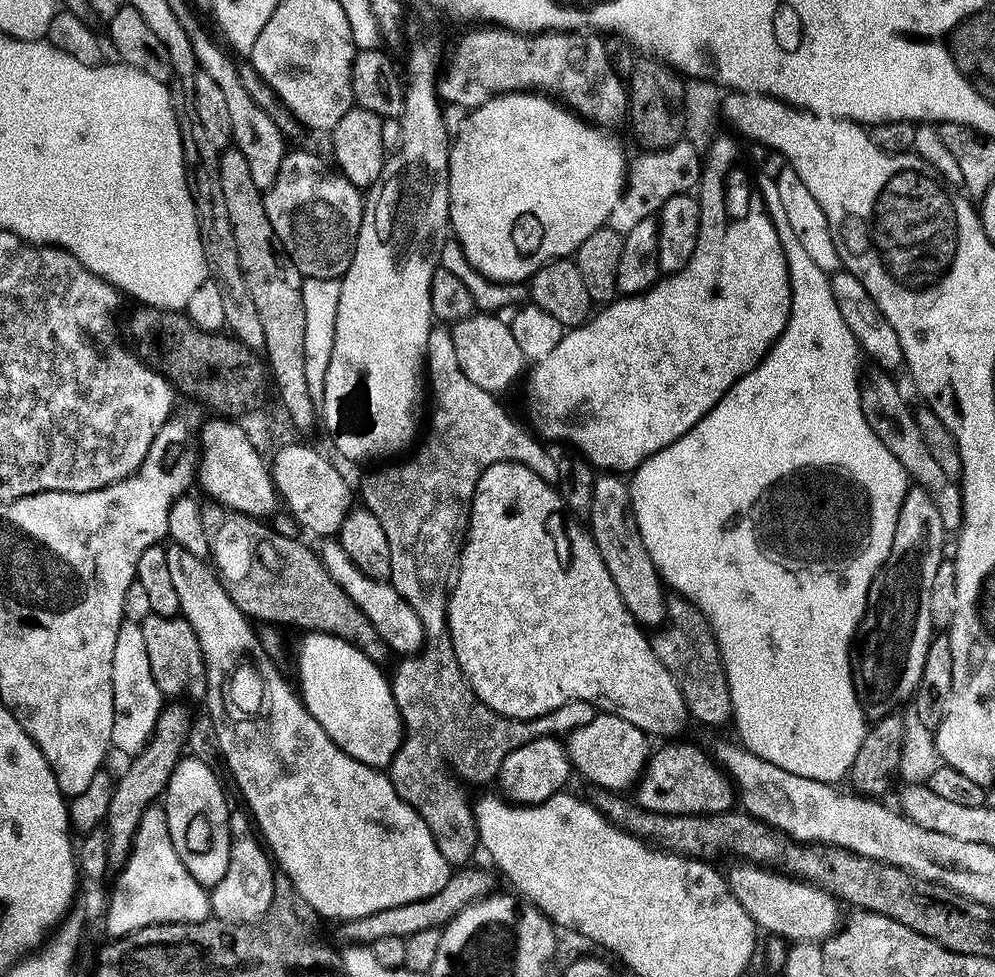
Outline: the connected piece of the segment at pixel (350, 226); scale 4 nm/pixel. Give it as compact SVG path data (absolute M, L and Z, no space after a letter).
M292 150L285 151L278 178L274 178L274 186L264 193L266 215L270 218L270 226L274 226L274 234L282 238L282 246L286 246L301 276L310 280L340 280L344 277L354 258L358 230L362 226L365 197L361 189L353 186L339 171L329 168L312 152L295 156Z

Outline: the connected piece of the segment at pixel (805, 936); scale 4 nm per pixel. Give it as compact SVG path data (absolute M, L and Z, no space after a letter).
M736 862L733 865L733 868L726 872L727 884L734 898L753 919L757 929L764 931L765 928L765 933L783 936L788 942L797 940L823 942L841 927L841 905L829 892L822 891L806 880L789 876L768 866L747 862Z

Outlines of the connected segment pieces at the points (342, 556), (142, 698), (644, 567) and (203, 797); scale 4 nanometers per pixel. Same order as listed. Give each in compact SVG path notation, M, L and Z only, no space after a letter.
M328 538L322 544L324 545L318 548L318 555L320 561L324 563L324 568L330 574L330 578L334 578L338 582L338 586L342 586L342 590L347 596L363 610L365 618L374 626L381 641L391 651L393 648L396 652L404 652L400 654L419 653L426 640L426 629L420 615L396 593L396 589L392 587L391 583L365 576L358 566L354 566L354 562L350 562L346 550L342 550L339 539Z
M125 619L119 624L111 680L116 710L111 730L112 745L116 750L126 753L126 756L137 755L151 740L157 720L164 709L164 695L152 677L141 623Z
M604 472L597 475L588 511L592 530L590 536L602 554L602 560L610 571L628 612L644 621L655 614L655 608L661 606L664 588L632 514L629 485L621 480L623 479L617 473Z
M181 758L170 774L168 787L162 797L162 806L170 826L170 838L174 838L174 850L182 858L182 866L202 887L212 889L222 882L226 866L230 866L232 830L228 827L230 807L224 797L224 788L208 764L200 760Z

